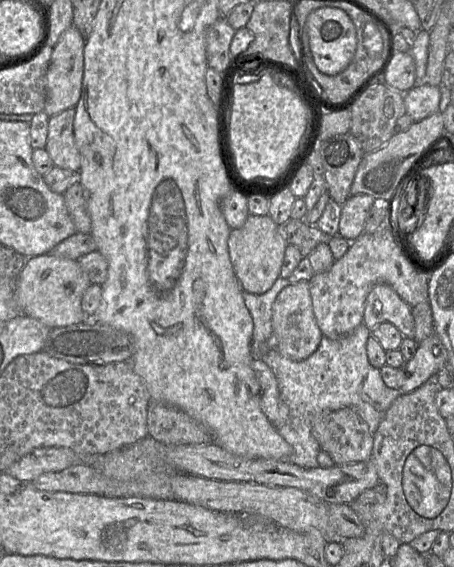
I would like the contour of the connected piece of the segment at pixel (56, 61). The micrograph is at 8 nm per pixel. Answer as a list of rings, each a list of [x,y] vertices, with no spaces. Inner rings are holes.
[[[70,26],[53,46],[46,72],[46,102],[44,112],[50,117],[66,109],[75,108],[81,95],[84,73],[84,47],[86,40],[79,30]]]

